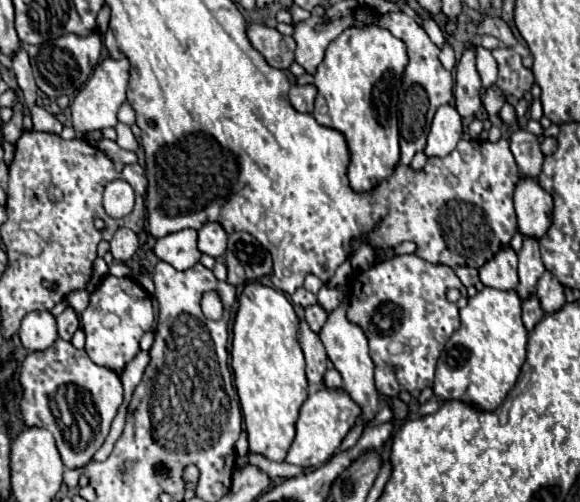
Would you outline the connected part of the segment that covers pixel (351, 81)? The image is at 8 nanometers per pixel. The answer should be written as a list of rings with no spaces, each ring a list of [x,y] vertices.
[[[363,27],[363,29],[345,29],[335,41],[329,43],[323,63],[315,73],[315,87],[319,89],[315,99],[313,117],[319,125],[331,127],[345,135],[349,147],[349,167],[347,177],[355,193],[371,193],[383,179],[391,177],[399,165],[399,129],[397,129],[397,89],[401,85],[401,75],[407,65],[407,51],[401,39],[395,39],[387,29],[381,27]]]

